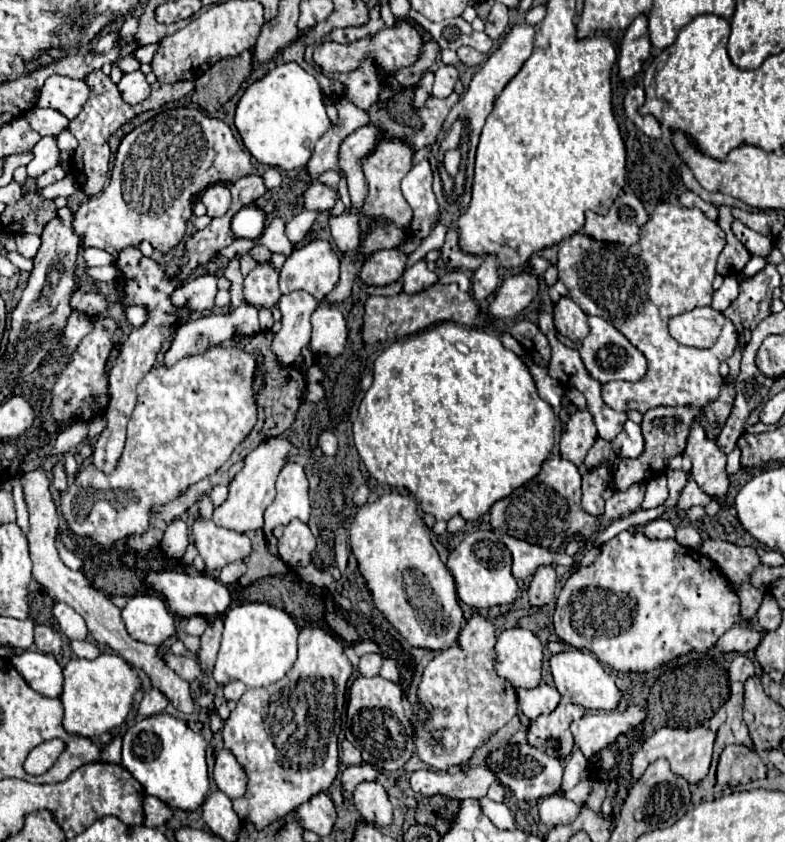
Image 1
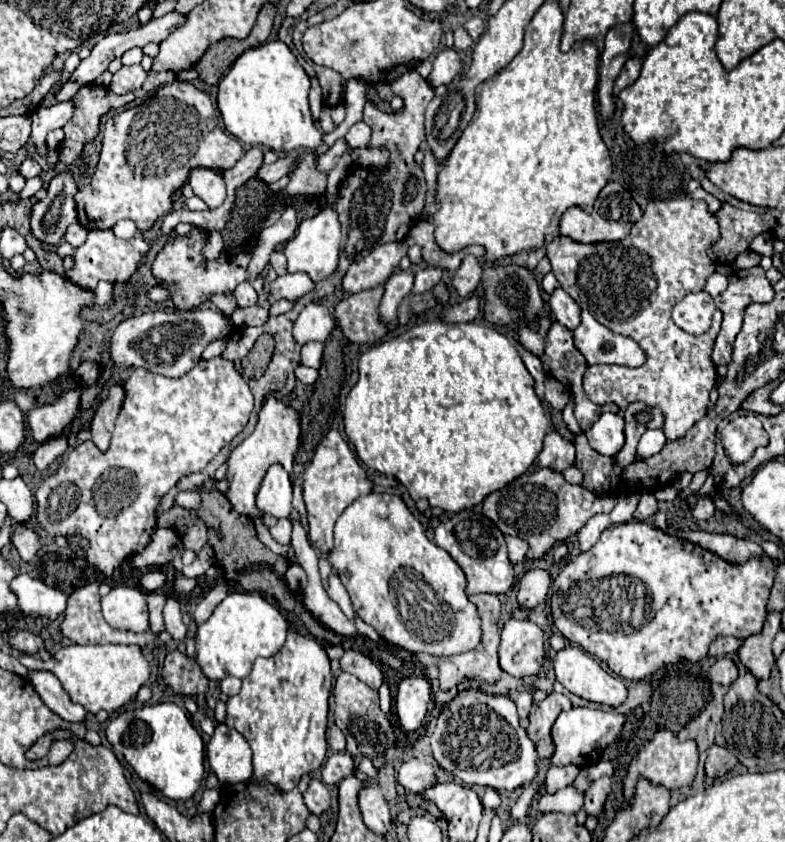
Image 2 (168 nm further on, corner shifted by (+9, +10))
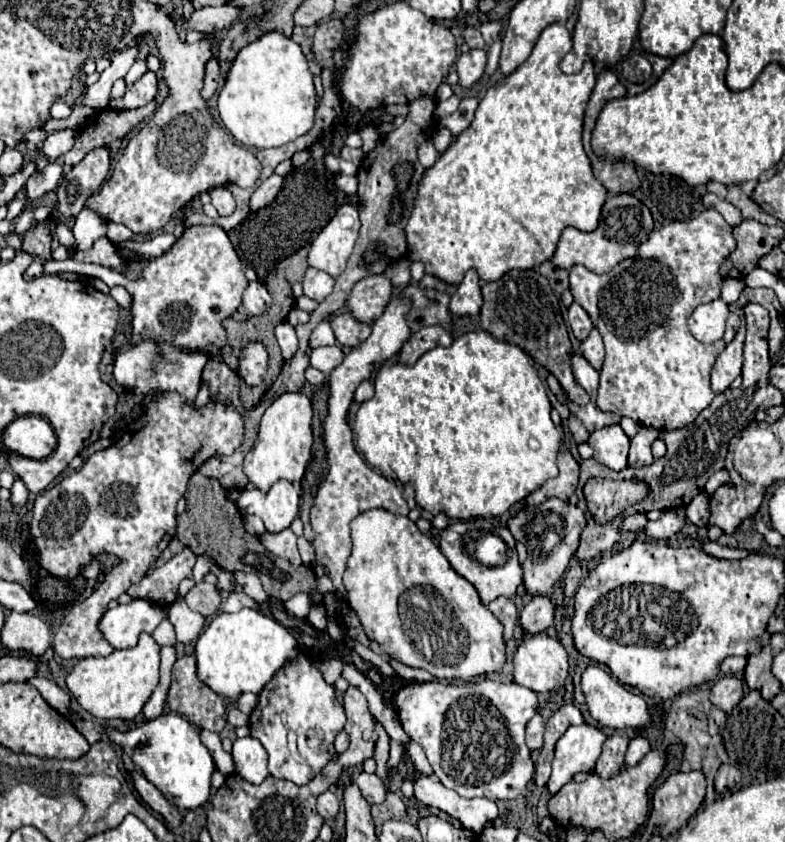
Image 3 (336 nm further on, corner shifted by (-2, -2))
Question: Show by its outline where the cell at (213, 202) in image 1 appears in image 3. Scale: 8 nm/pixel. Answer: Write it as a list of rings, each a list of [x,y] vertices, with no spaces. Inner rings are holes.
[[[213,188],[211,192],[211,204],[217,208],[217,212],[221,216],[229,216],[235,210],[235,200],[231,196],[231,192],[227,192],[227,188]]]

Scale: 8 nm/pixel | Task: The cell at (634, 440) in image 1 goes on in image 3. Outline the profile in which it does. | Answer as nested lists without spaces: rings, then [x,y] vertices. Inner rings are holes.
[[[607,426],[607,428],[591,432],[587,444],[593,448],[593,458],[601,462],[603,466],[615,472],[627,466],[629,438],[621,430],[621,426]]]

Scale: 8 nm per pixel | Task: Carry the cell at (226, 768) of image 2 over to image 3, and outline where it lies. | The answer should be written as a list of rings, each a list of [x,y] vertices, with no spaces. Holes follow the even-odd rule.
[[[253,736],[237,738],[233,742],[233,760],[235,770],[239,776],[243,776],[251,784],[261,784],[267,776],[267,750],[261,746],[261,742]]]

